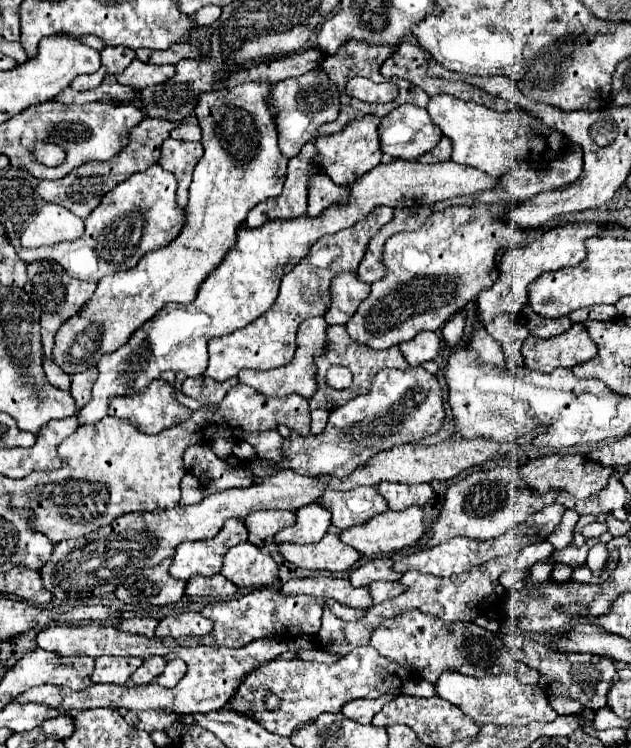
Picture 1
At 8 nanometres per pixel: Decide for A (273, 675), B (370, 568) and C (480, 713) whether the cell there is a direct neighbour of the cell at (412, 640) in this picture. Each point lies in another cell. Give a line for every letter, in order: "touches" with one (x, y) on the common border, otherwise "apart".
A: touches (392, 659)
B: apart
C: touches (469, 675)

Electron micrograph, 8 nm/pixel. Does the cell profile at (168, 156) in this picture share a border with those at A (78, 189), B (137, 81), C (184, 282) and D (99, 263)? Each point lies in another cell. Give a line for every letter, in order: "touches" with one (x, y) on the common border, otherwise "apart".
A: touches (160, 149)
B: apart
C: touches (193, 172)
D: touches (176, 183)

